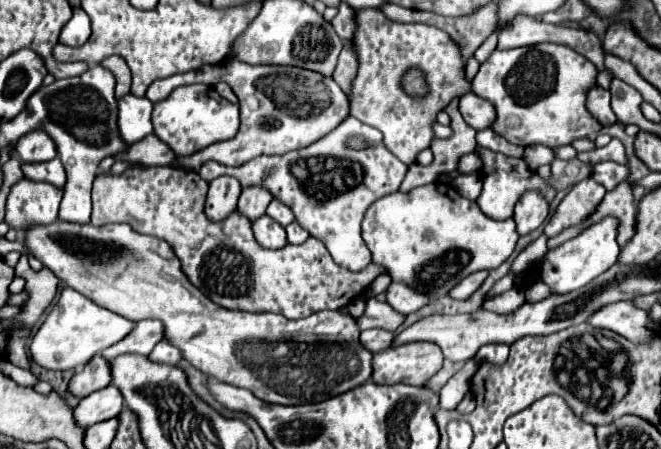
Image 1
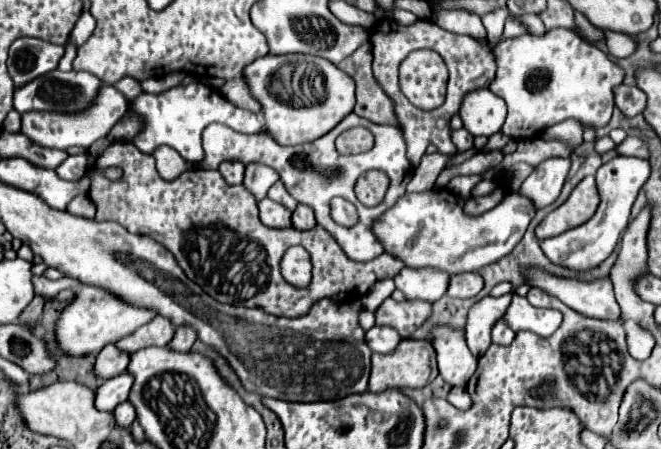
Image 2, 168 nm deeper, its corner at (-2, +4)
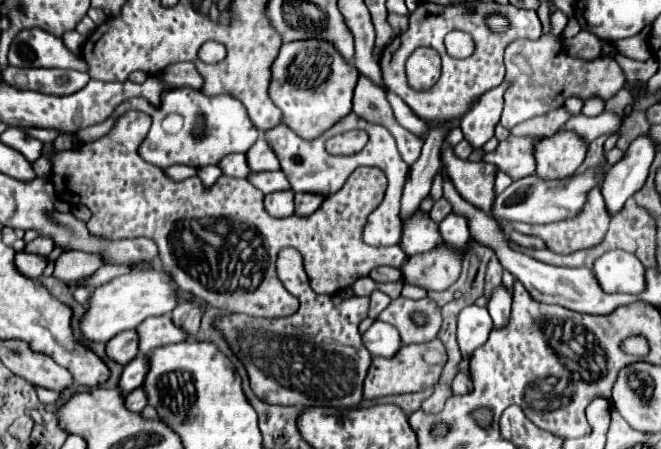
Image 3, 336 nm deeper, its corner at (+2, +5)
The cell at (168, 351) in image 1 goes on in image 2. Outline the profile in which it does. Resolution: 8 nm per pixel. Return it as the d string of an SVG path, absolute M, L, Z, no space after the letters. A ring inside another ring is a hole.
M181 326L181 328L175 330L175 336L173 336L169 348L171 350L179 350L179 352L189 352L195 340L197 340L195 330L193 328L187 328L187 326Z

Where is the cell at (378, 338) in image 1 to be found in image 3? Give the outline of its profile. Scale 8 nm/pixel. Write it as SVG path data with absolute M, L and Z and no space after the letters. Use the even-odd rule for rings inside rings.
M375 321L363 333L363 345L369 349L371 355L393 357L401 349L401 337L393 325L383 323L383 321Z

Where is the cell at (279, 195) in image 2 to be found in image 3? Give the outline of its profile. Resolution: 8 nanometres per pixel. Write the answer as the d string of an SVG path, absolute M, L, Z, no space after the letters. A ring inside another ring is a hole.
M261 171L261 175L249 175L247 181L251 181L251 185L255 185L257 189L261 189L265 195L273 193L273 191L285 191L291 189L283 171Z

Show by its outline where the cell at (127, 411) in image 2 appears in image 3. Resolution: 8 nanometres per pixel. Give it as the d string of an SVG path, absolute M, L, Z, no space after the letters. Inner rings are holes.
M139 387L125 397L125 403L127 403L127 409L131 411L143 411L143 407L147 405L147 393L143 391L143 387Z

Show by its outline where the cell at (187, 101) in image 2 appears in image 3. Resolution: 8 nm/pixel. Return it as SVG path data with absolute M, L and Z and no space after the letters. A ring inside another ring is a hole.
M177 87L177 89L163 91L163 99L161 99L159 107L147 103L147 99L127 99L127 103L115 107L115 111L111 113L111 119L105 119L103 123L97 123L95 127L87 127L83 131L77 131L75 133L77 141L87 143L87 141L95 141L95 139L103 137L113 127L113 121L129 109L143 111L153 119L153 125L151 125L145 141L139 147L139 155L145 161L149 161L161 169L167 169L171 165L189 165L189 167L197 167L197 169L205 167L205 165L217 165L219 159L223 159L223 155L247 153L247 149L259 137L259 131L255 129L255 125L247 117L243 103L239 99L235 99L233 95L207 97L197 89ZM199 119L205 121L203 139L193 137L193 127Z

